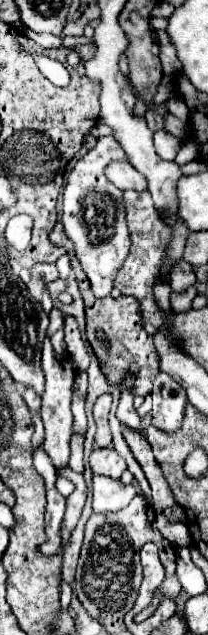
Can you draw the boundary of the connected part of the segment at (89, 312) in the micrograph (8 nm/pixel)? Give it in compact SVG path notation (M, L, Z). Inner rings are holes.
M58 222L54 226L54 230L50 232L50 240L58 246L64 246L68 256L70 256L70 264L72 264L72 270L76 272L76 280L80 284L80 292L82 292L82 298L84 298L84 304L86 304L86 336L88 336L88 342L92 346L92 350L96 352L96 356L100 360L102 372L106 374L106 378L112 384L120 384L124 372L128 370L130 372L128 386L132 388L134 396L150 394L152 382L154 382L156 374L160 372L160 356L156 354L152 336L148 336L148 332L142 326L140 304L132 296L96 298L92 294L90 282L88 282L88 278L86 278L86 274L84 274L84 270L82 270L82 266L80 266L80 262L74 254L74 242L66 236L62 222Z

